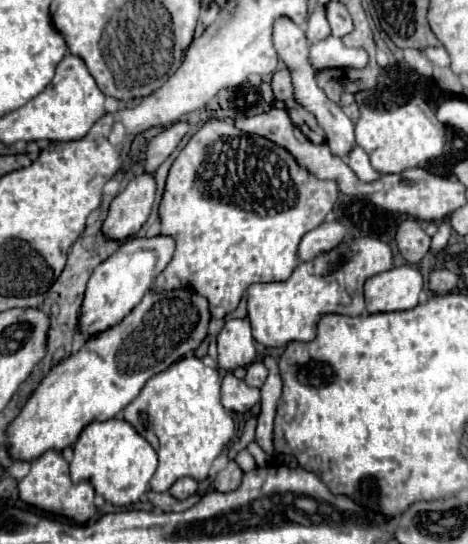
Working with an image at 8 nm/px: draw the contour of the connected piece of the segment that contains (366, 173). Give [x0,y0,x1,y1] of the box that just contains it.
[344,147,382,181]

